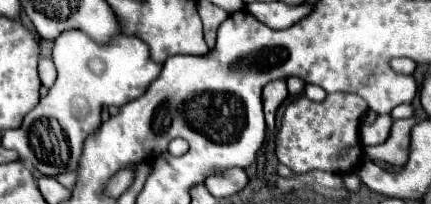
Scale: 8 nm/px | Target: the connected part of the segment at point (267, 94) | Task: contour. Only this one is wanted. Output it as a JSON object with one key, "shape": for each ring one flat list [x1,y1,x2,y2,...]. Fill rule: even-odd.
{"shape":[[271,81,263,89,263,111,265,111,265,121,267,121,267,131,275,129,275,113,277,107,285,101,287,97,287,87,285,81]]}

